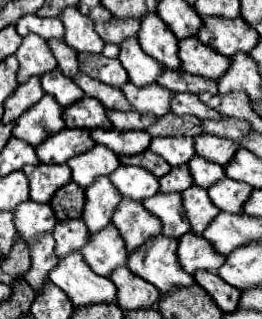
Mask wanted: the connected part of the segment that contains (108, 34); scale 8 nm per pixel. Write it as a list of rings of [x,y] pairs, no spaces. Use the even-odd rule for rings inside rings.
[[[112,18],[110,22],[96,22],[94,28],[104,42],[122,44],[122,40],[126,40],[130,36],[136,36],[136,32],[140,28],[140,22],[136,18],[124,18],[124,20]]]

